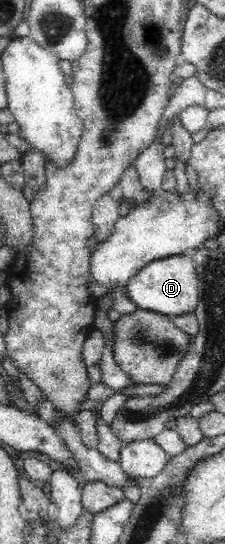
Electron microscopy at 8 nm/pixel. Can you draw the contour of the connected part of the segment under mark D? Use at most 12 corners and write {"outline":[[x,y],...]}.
{"outline":[[193,258],[147,263],[125,284],[140,309],[174,317],[195,311]]}

